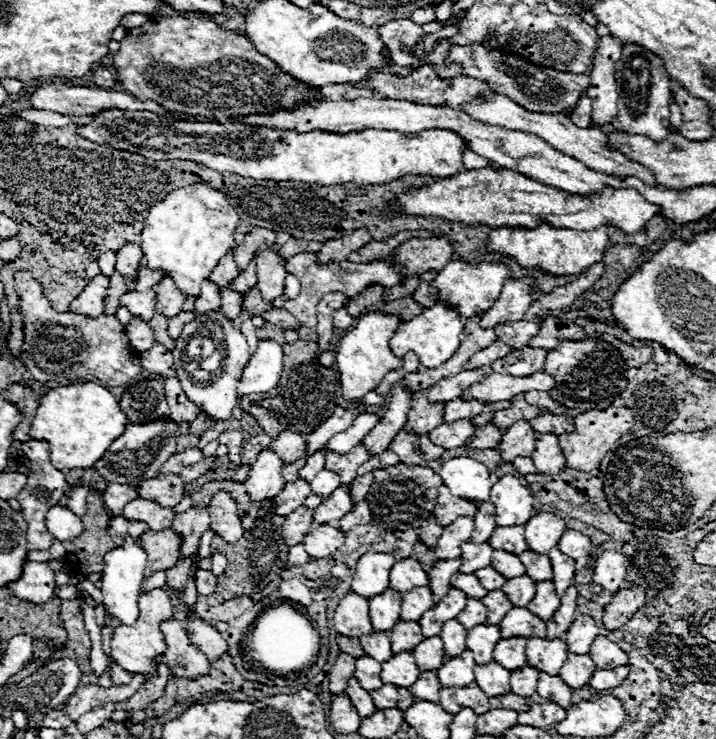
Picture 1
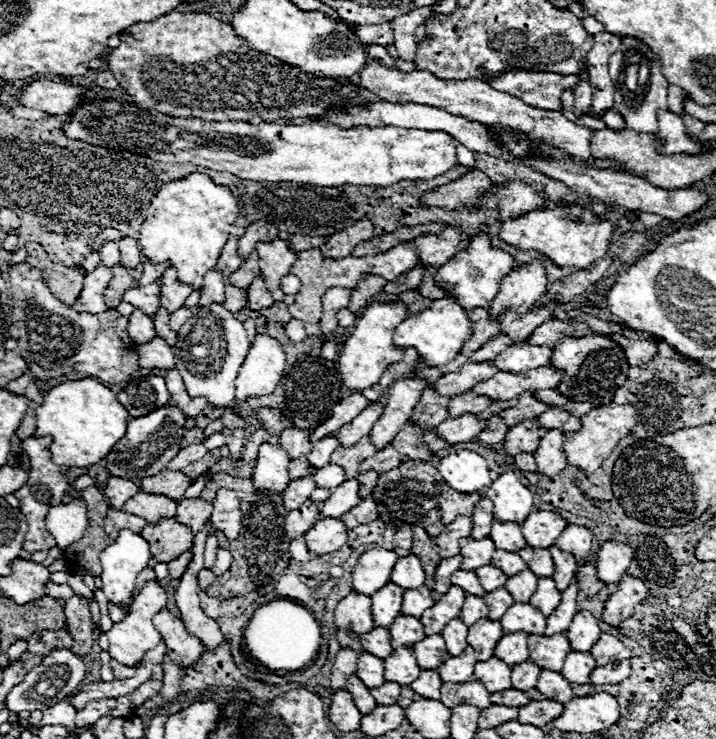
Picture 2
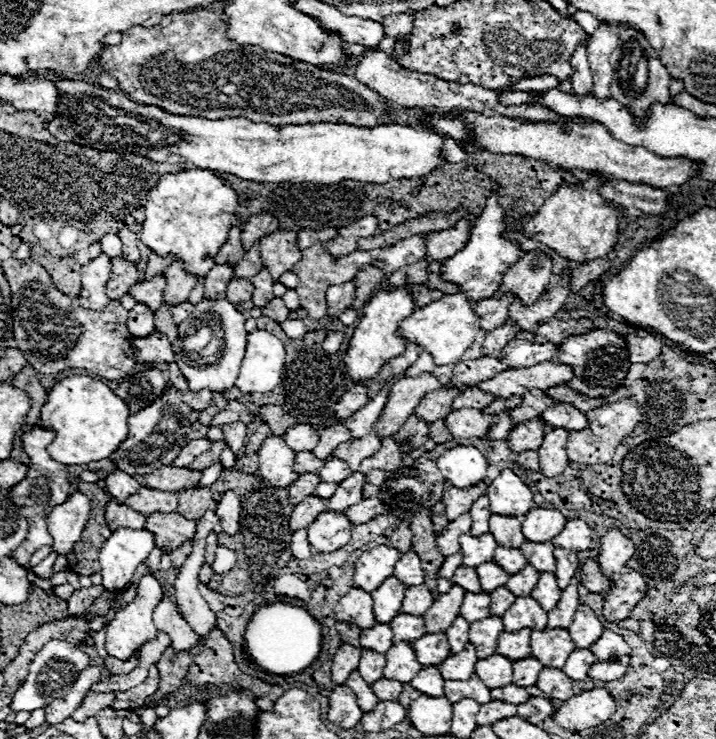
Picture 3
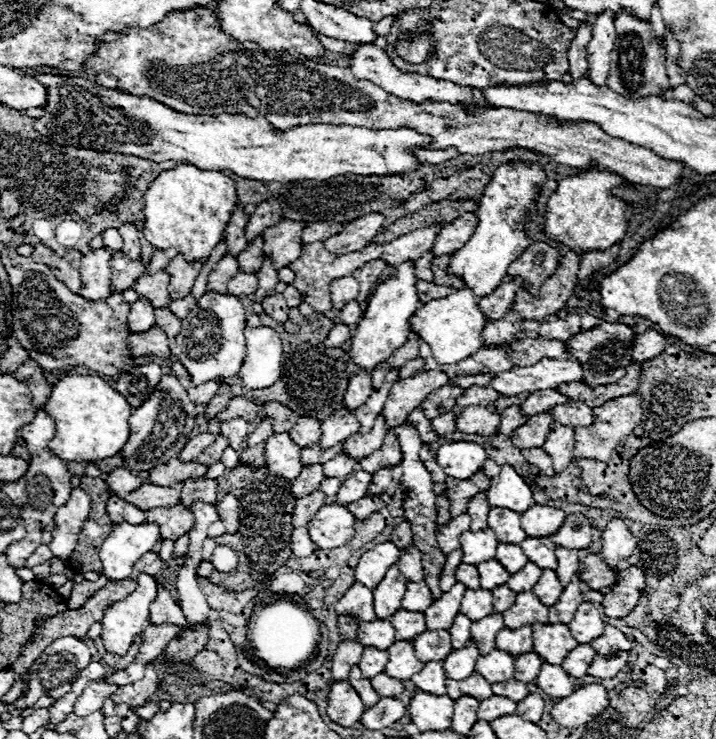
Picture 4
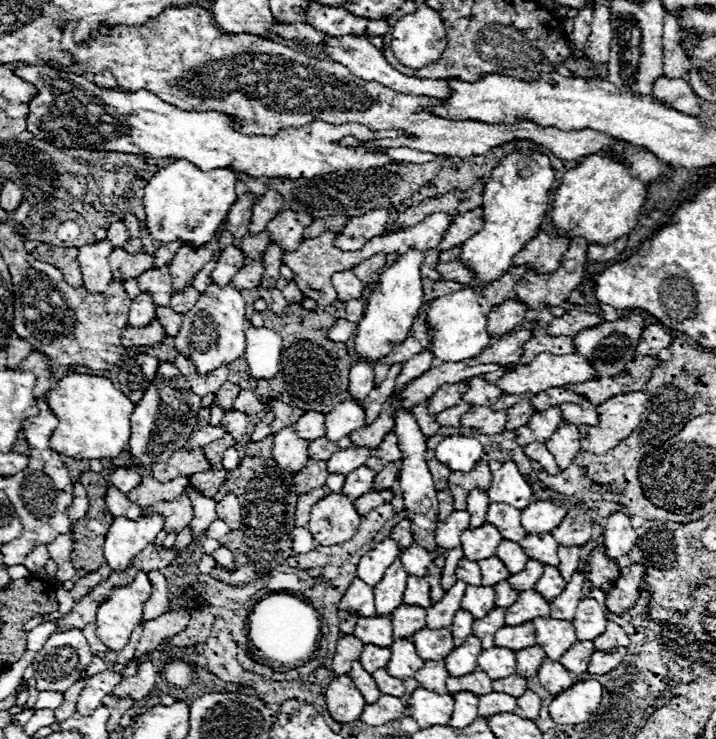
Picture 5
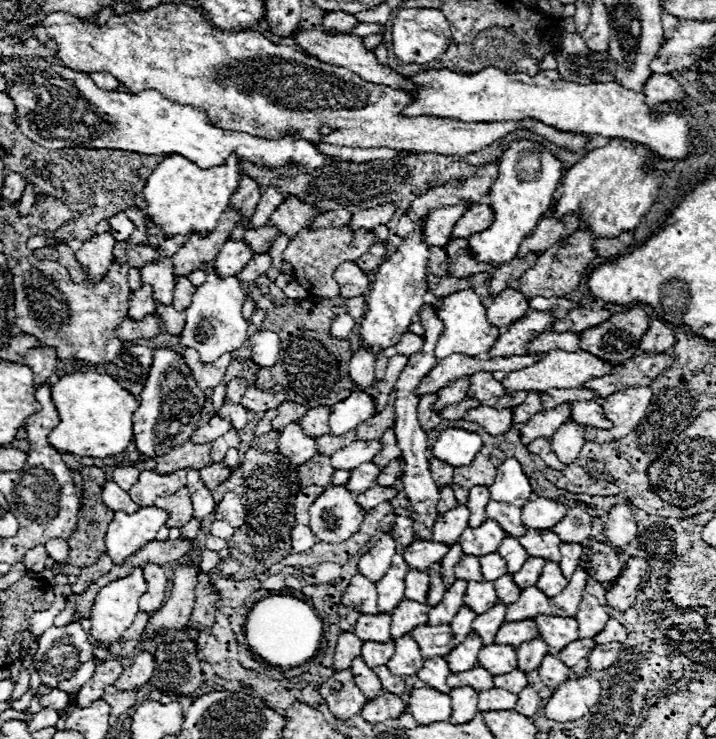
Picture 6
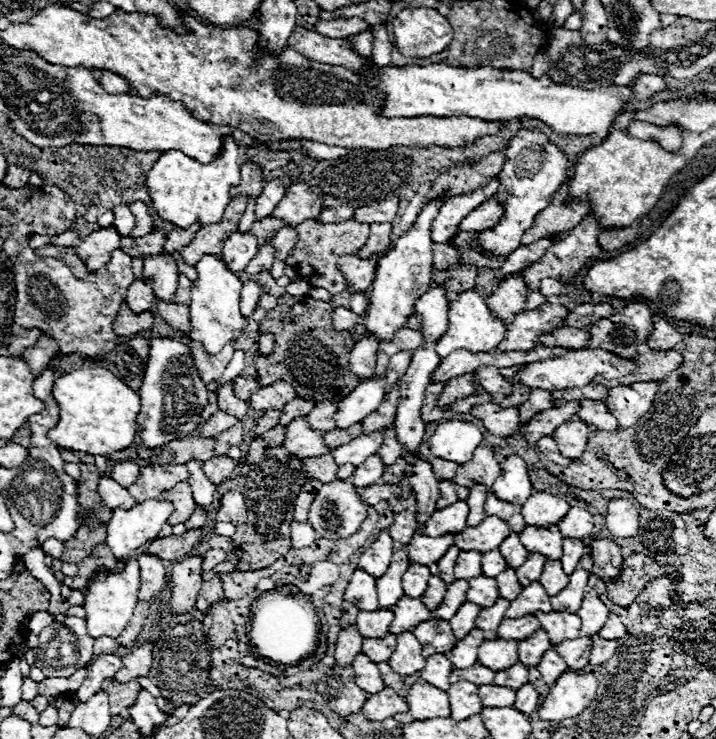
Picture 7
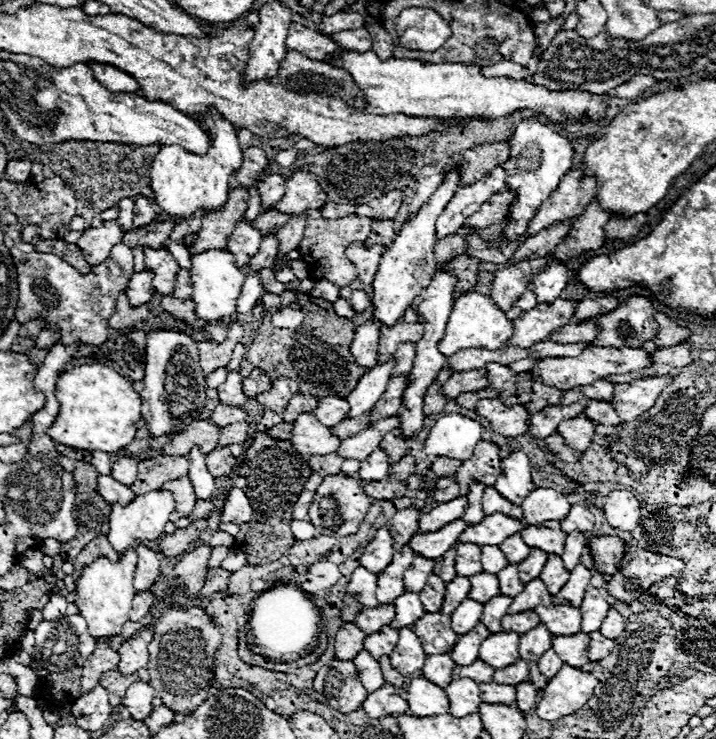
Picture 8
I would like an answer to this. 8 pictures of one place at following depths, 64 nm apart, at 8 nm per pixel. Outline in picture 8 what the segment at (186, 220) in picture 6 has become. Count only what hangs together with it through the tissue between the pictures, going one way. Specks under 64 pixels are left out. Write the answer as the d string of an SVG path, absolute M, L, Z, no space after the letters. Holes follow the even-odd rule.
M208 108L208 112L200 116L198 124L208 132L210 138L206 154L192 154L176 144L162 144L150 168L150 186L154 188L156 204L166 214L182 220L190 218L198 208L204 208L206 212L220 208L228 200L228 180L242 162L242 148L236 130L220 116L220 112Z

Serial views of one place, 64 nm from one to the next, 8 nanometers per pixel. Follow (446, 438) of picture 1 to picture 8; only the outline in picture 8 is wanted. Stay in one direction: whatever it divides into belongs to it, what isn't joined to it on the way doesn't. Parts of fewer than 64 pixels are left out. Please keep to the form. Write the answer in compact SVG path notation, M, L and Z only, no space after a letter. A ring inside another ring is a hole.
M484 398L478 402L476 412L492 422L492 428L502 436L520 436L528 432L532 414L522 406L506 406L500 398Z

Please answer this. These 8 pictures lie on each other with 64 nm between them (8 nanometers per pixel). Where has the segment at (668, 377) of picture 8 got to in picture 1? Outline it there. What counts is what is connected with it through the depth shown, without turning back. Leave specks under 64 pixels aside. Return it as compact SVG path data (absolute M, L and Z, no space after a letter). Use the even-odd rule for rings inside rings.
M610 406L606 410L588 410L586 414L580 414L574 418L576 430L568 434L560 434L560 448L566 456L566 466L576 468L580 472L592 472L600 466L600 460L610 452L610 448L620 440L622 434L626 434L634 426L634 412L626 406Z

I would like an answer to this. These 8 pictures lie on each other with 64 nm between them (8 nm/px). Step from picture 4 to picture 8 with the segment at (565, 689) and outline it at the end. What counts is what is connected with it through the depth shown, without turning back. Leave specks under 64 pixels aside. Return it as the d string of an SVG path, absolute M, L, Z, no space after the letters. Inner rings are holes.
M550 648L548 652L544 652L542 656L540 656L540 660L538 660L538 668L540 668L540 672L550 680L552 676L556 676L556 672L560 670L564 666L564 662L560 660L560 656Z

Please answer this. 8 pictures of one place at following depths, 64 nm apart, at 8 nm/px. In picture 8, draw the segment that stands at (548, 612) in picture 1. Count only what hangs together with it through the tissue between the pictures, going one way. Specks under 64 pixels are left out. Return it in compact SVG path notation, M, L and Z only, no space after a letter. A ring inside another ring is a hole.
M550 554L548 562L542 568L540 578L544 580L544 584L548 584L548 592L556 594L568 580L568 570L562 566L562 558L558 554Z

